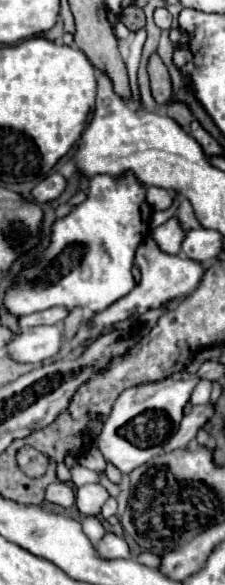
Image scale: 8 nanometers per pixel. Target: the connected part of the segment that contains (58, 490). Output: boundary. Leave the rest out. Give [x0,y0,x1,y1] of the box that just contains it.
[46,481,74,507]

